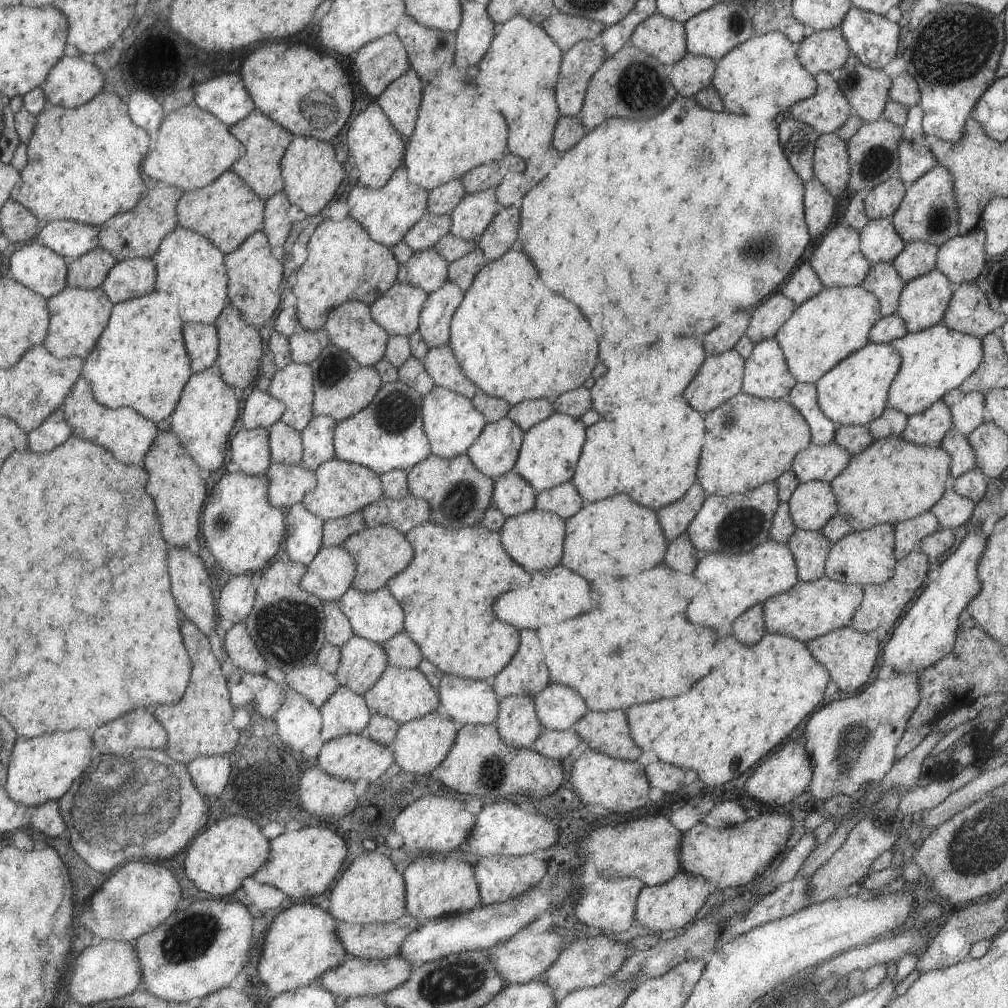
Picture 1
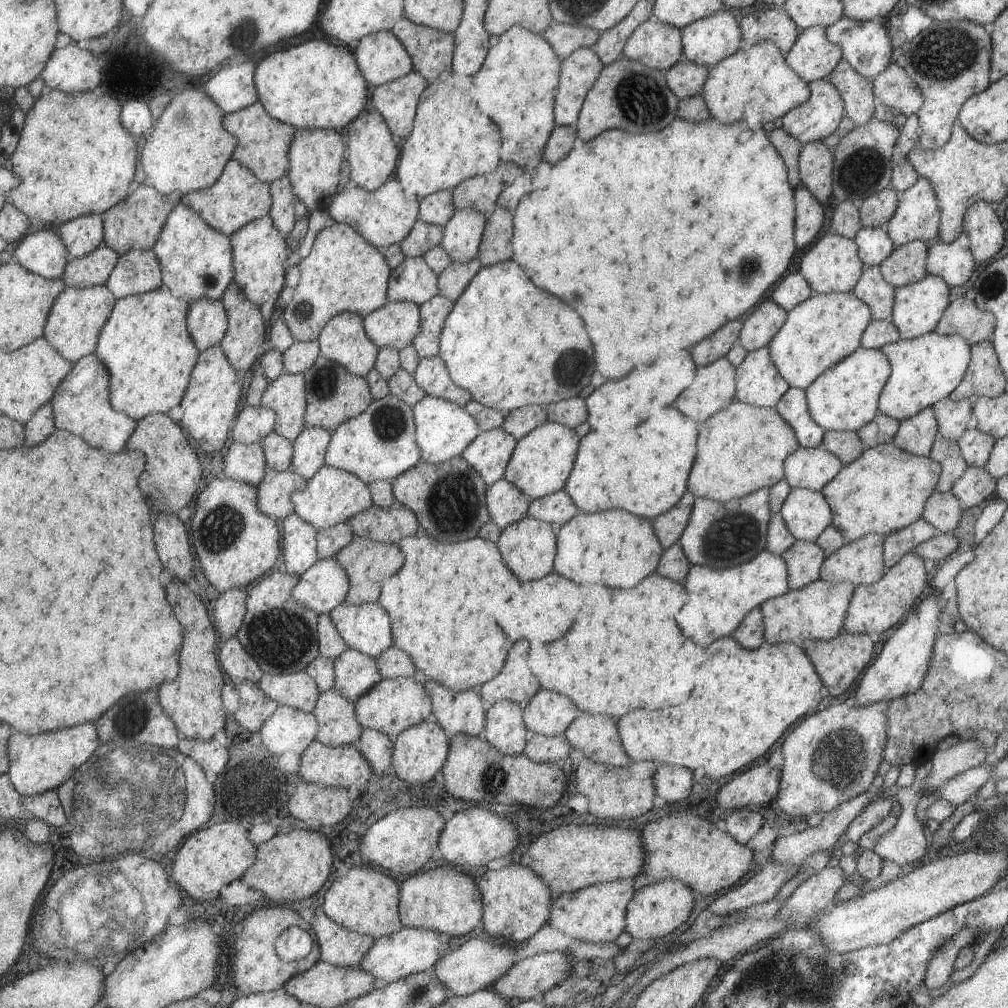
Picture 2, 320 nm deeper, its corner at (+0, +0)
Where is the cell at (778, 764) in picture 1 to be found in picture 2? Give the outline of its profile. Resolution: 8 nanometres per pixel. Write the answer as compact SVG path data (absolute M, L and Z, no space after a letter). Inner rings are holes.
M763 763L723 784L716 790L715 800L727 812L749 806L770 806L773 805L780 780L780 770Z

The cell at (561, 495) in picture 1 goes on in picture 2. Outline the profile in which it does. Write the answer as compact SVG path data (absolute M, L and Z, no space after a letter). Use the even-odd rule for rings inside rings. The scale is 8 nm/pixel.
M561 488L543 498L530 500L527 516L550 524L557 529L579 513L581 511Z

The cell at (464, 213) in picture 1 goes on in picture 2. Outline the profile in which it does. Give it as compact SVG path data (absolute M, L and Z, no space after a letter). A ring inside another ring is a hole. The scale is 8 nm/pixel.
M455 210L444 224L440 245L452 261L464 263L478 258L478 246L486 223L485 215L474 210Z

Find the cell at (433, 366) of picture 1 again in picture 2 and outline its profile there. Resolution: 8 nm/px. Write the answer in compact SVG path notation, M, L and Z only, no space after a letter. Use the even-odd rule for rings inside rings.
M438 356L419 358L413 378L425 395L452 402L460 407L472 400L469 392L453 384Z

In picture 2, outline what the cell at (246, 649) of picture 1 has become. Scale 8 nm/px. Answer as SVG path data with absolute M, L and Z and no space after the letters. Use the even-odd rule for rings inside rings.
M238 636L223 642L220 659L225 672L234 682L247 679L257 683L263 676L260 666L253 662L252 655L241 646Z

